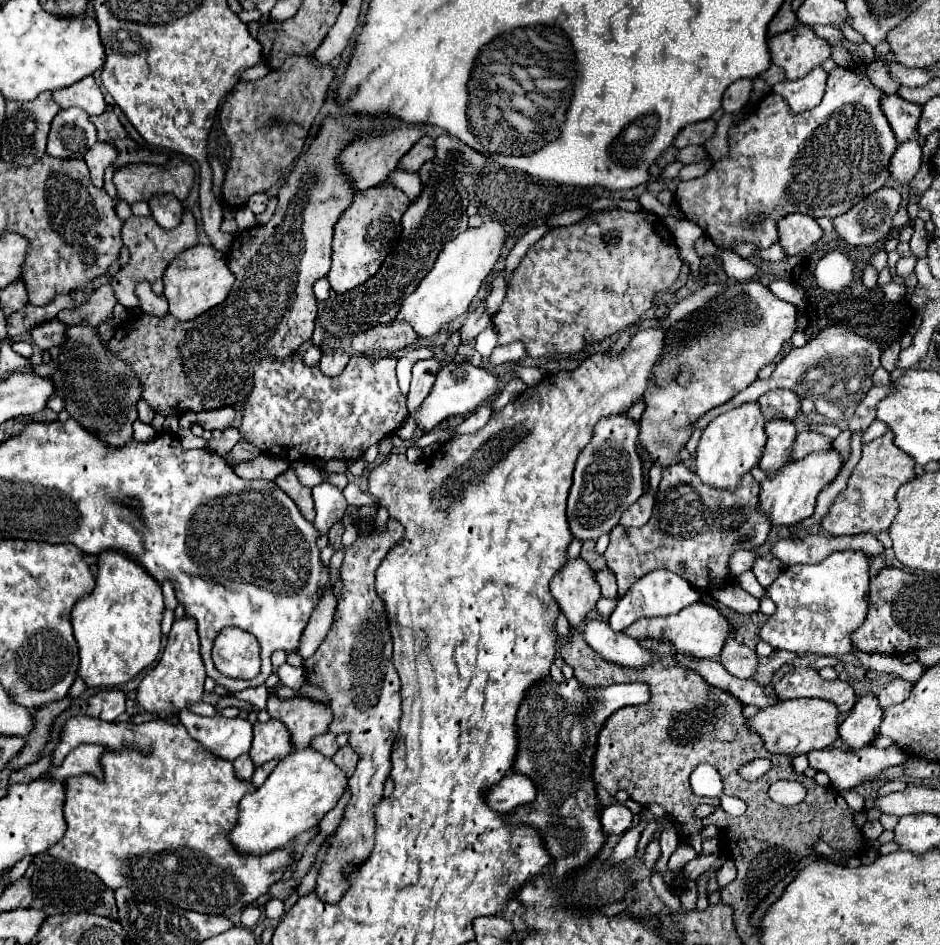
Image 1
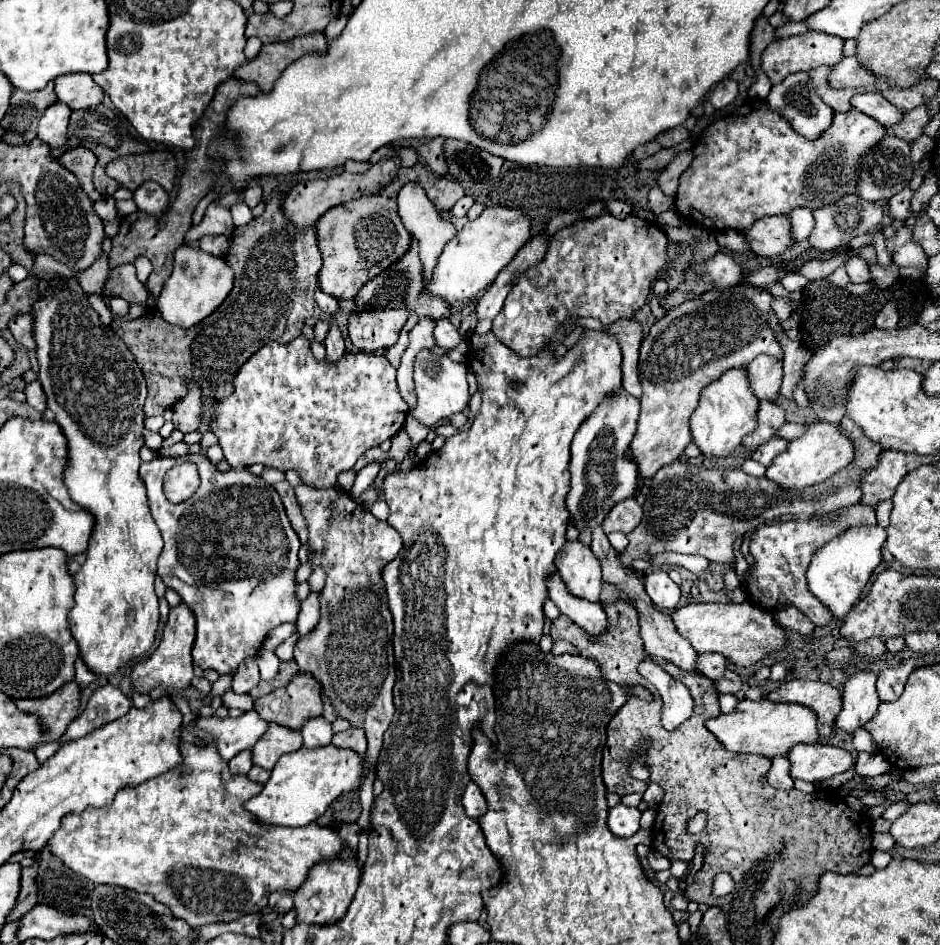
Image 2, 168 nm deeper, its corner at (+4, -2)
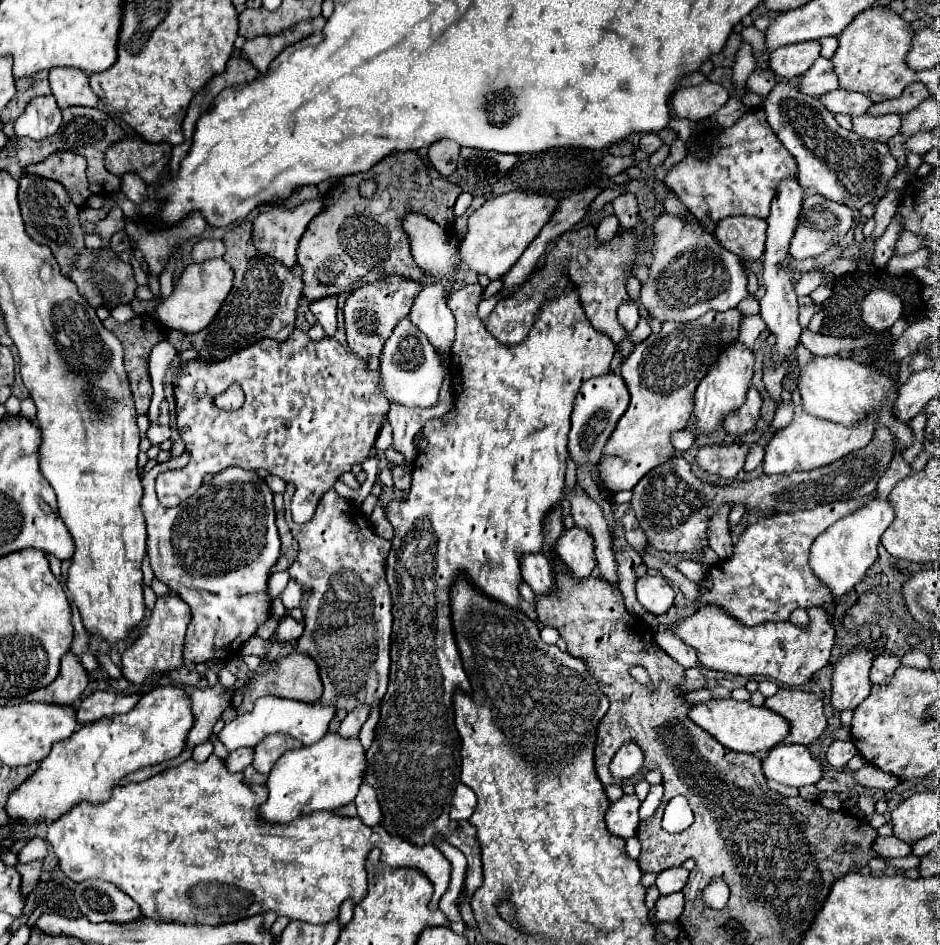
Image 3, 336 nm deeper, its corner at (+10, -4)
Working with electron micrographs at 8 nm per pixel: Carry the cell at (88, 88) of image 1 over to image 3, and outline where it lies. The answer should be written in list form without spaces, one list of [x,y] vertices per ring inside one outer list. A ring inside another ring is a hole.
[[[53,68],[49,72],[49,84],[59,108],[97,106],[99,102],[89,86],[87,74],[77,68]]]

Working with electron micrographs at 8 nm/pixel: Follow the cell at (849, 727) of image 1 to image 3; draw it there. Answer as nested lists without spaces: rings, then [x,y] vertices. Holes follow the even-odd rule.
[[[859,648],[835,664],[831,678],[831,706],[835,710],[855,710],[871,694],[871,658],[865,648]]]

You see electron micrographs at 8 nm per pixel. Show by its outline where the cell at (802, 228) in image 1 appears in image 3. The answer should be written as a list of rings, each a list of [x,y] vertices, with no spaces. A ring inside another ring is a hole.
[[[733,216],[723,218],[715,226],[715,236],[723,248],[737,254],[743,260],[757,260],[765,250],[767,222],[761,218]]]

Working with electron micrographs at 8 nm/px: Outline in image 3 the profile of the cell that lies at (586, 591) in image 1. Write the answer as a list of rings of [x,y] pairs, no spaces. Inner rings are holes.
[[[577,526],[571,530],[565,530],[559,536],[553,548],[553,554],[569,572],[569,576],[575,580],[589,578],[595,568],[593,538],[583,528],[577,528]]]

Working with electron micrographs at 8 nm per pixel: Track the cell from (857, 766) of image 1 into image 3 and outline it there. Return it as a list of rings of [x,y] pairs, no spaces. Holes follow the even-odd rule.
[[[777,744],[769,756],[763,760],[763,774],[785,786],[807,786],[821,780],[825,768],[819,758],[815,758],[807,746]]]

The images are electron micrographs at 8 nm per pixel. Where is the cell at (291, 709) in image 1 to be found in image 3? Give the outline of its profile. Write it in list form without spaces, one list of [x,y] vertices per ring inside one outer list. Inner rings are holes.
[[[291,652],[287,658],[281,658],[279,662],[271,664],[269,670],[259,674],[249,686],[241,686],[235,698],[231,700],[231,704],[239,714],[245,714],[253,710],[255,700],[261,696],[279,696],[279,698],[291,698],[291,700],[313,704],[313,702],[319,702],[321,692],[323,692],[323,686],[317,672],[317,664],[313,664],[309,656],[301,656],[301,652]]]

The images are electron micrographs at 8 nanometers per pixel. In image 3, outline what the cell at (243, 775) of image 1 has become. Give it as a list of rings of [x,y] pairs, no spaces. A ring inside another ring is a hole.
[[[237,748],[227,756],[225,766],[229,772],[241,772],[251,762],[253,762],[253,748]]]

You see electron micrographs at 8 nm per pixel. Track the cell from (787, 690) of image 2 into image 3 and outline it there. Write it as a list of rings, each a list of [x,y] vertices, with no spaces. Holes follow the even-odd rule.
[[[781,688],[777,694],[765,700],[765,708],[771,708],[789,720],[791,734],[785,738],[787,744],[809,746],[823,734],[827,726],[823,700],[813,692]]]

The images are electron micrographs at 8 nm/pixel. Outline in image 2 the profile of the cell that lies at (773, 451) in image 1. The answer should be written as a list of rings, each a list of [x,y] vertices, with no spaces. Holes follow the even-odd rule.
[[[761,400],[757,410],[757,428],[751,434],[747,434],[747,438],[743,438],[743,446],[747,450],[757,450],[763,442],[769,442],[783,424],[785,424],[785,412],[781,404]]]

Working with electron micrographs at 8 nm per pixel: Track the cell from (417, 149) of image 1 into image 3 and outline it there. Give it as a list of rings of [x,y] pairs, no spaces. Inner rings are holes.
[[[439,140],[435,144],[429,146],[427,158],[433,164],[433,168],[441,174],[441,176],[449,176],[455,172],[457,166],[457,156],[459,156],[459,144],[453,140]]]

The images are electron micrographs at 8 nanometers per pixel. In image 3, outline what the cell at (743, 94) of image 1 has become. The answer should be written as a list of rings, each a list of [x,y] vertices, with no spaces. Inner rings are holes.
[[[703,82],[699,86],[679,88],[673,96],[673,110],[679,118],[703,120],[717,112],[729,100],[727,90],[715,82]]]

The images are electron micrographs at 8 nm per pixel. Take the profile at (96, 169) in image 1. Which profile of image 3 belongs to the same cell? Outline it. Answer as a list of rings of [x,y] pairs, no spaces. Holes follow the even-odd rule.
[[[65,150],[45,158],[43,164],[29,166],[27,174],[37,174],[37,176],[45,176],[61,182],[67,188],[71,200],[77,206],[83,206],[91,196],[85,170],[87,170],[87,160],[81,154]]]

